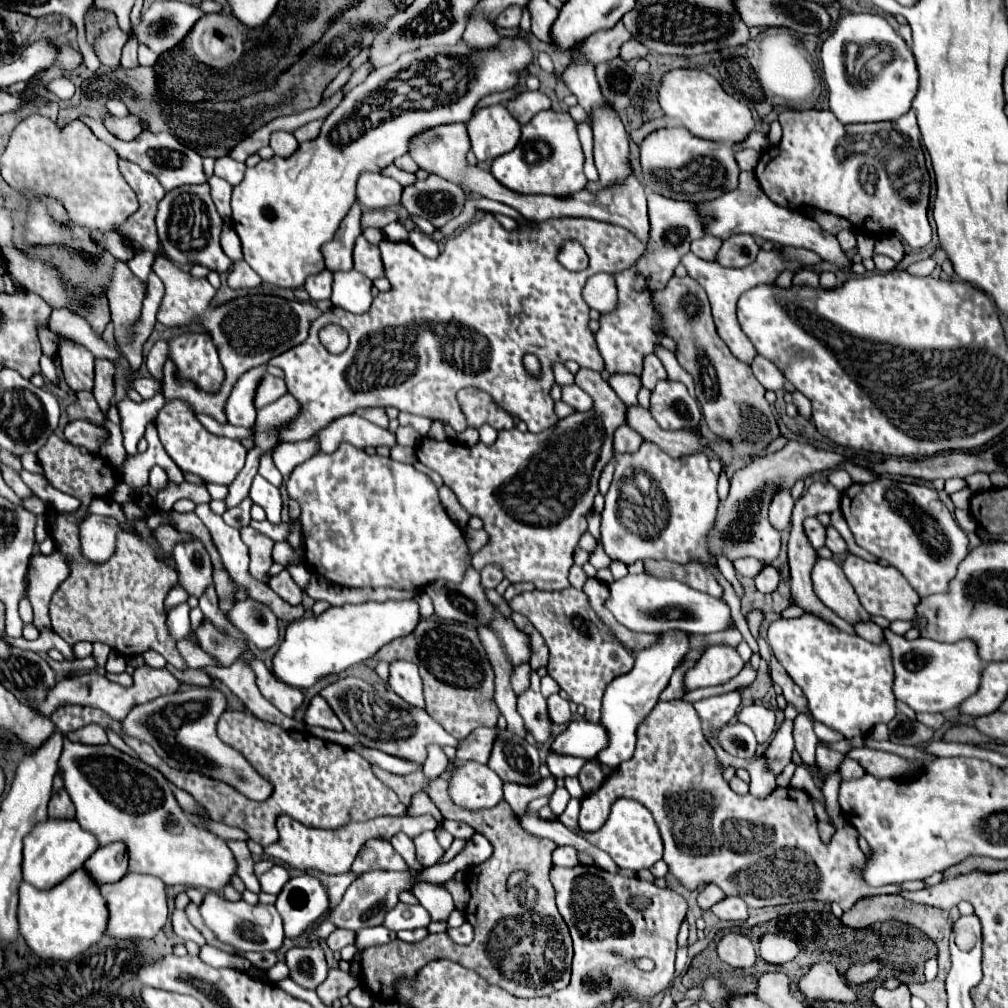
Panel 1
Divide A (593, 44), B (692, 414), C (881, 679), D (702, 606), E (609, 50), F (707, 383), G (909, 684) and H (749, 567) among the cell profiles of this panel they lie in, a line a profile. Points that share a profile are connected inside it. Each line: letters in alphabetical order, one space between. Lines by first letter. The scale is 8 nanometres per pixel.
A E
B
C
D
F
G
H

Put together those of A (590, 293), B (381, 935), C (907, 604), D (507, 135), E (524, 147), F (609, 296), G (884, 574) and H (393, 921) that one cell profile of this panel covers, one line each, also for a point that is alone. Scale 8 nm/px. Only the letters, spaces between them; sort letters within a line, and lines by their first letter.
A F
B
C G
D
E
H

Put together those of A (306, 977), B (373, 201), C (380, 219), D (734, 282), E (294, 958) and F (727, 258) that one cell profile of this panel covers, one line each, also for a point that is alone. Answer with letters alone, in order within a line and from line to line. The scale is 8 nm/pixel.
A E
B
C
D
F

